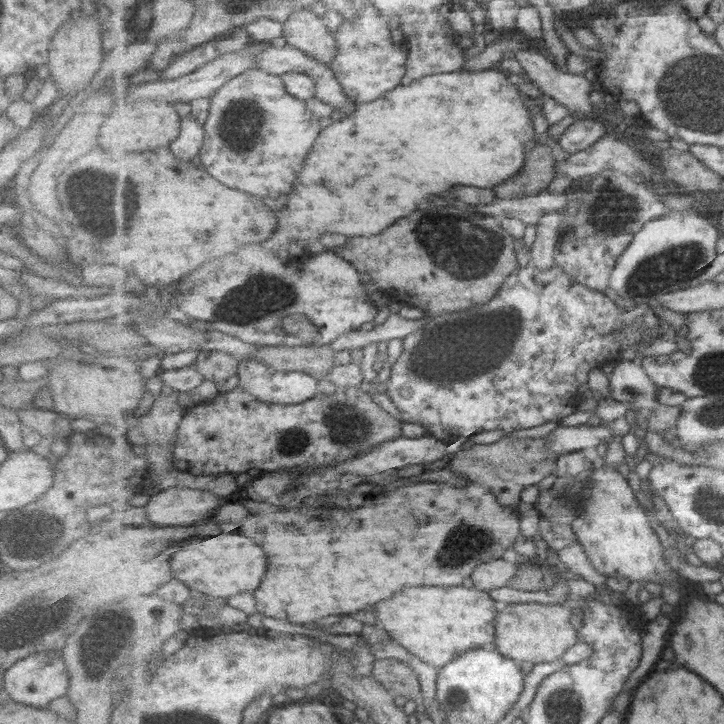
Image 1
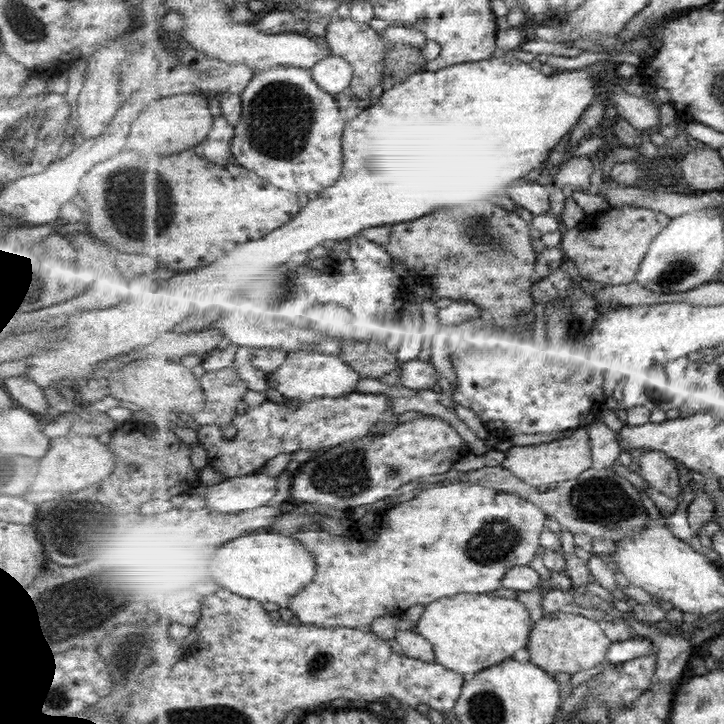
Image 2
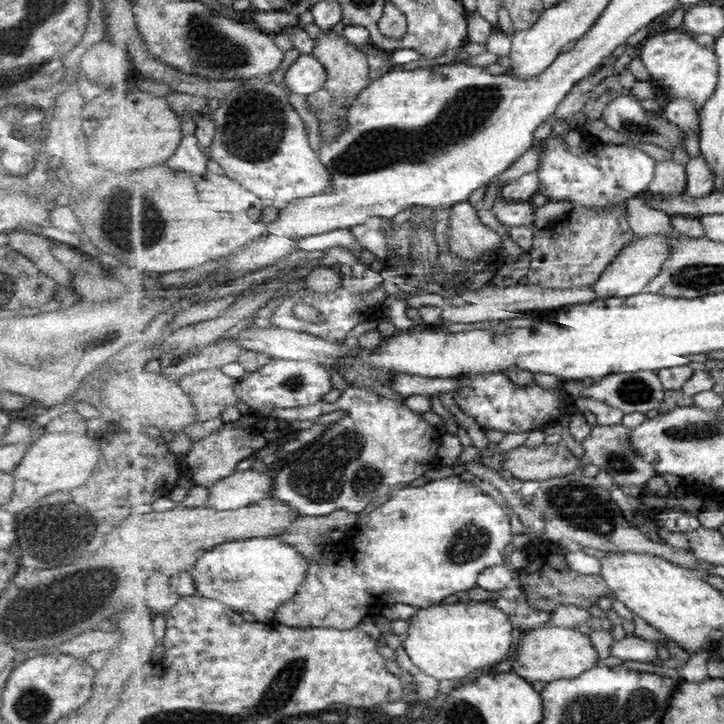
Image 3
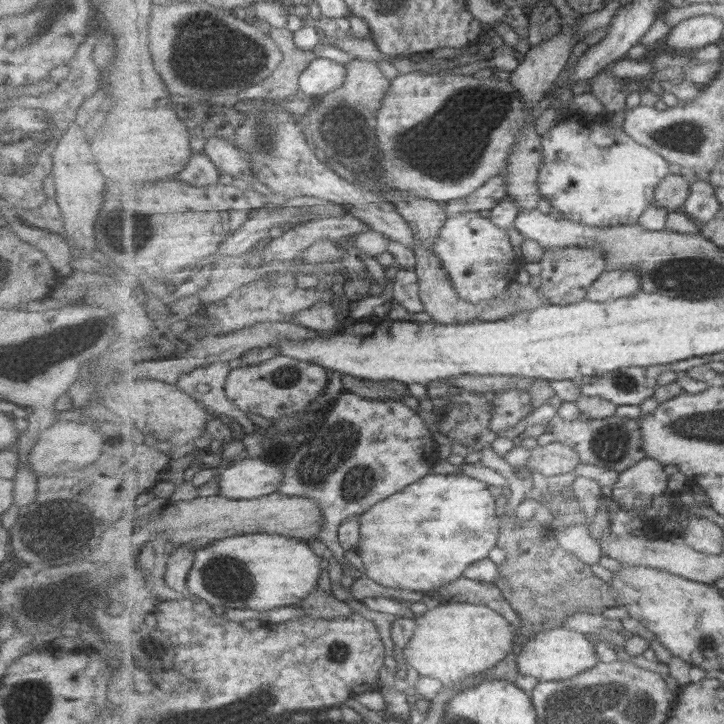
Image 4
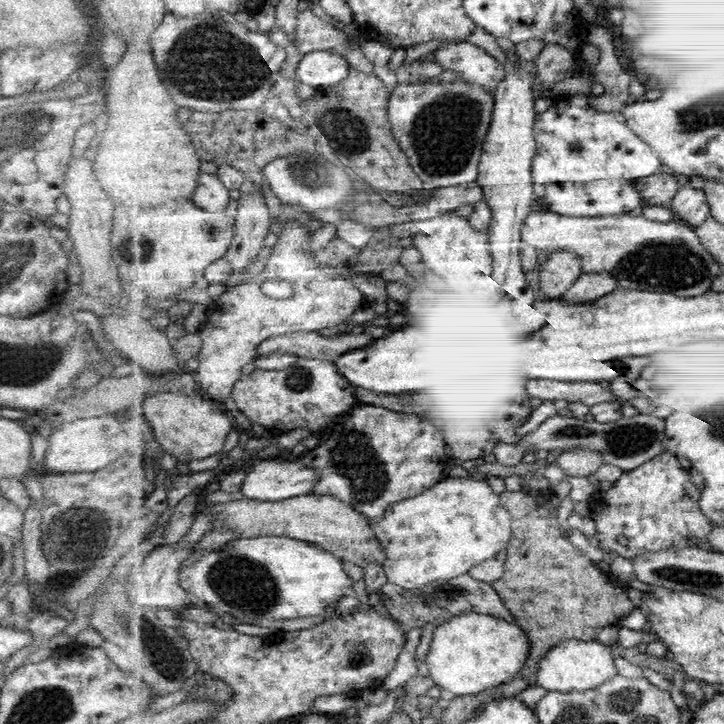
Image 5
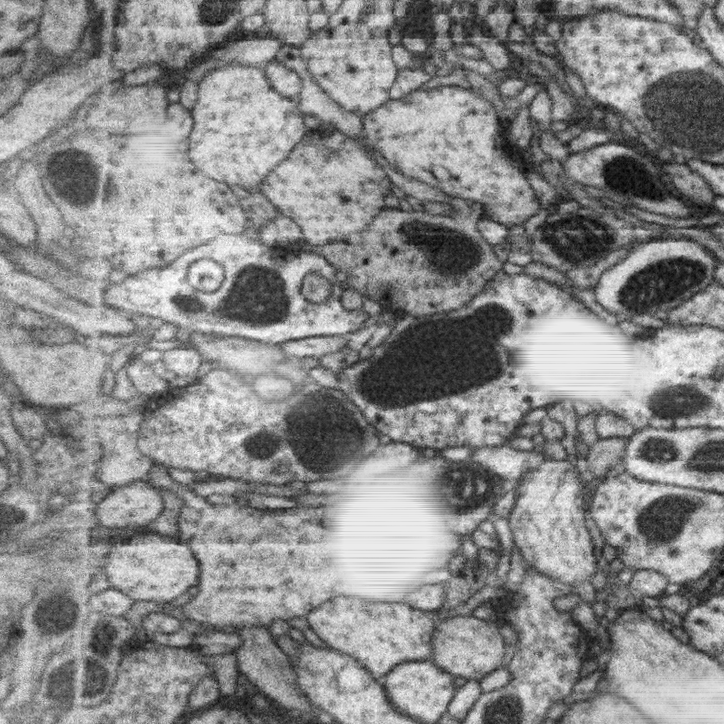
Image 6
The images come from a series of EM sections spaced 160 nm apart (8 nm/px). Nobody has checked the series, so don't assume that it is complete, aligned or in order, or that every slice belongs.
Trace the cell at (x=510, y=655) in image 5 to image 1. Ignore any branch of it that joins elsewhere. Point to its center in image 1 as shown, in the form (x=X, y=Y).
(x=438, y=625)

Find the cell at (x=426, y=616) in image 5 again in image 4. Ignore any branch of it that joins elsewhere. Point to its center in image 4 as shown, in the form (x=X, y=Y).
(x=466, y=590)

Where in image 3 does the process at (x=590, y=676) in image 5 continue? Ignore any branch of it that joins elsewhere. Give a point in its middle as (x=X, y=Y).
(x=550, y=654)

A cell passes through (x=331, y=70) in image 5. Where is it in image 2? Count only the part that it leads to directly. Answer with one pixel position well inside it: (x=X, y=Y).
(x=334, y=75)

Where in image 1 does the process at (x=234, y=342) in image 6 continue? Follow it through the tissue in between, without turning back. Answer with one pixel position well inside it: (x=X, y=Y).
(x=317, y=361)

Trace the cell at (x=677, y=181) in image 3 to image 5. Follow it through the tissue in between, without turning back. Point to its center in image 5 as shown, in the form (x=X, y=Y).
(x=660, y=189)

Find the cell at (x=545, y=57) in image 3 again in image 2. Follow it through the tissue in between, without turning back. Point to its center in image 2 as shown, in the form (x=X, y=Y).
(x=609, y=13)

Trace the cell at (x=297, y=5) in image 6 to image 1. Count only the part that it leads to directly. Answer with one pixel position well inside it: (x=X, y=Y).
(x=304, y=31)

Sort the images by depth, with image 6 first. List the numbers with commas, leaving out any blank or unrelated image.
6, 1, 2, 3, 4, 5

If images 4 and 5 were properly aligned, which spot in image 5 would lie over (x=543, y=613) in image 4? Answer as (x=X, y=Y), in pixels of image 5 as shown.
(x=551, y=620)

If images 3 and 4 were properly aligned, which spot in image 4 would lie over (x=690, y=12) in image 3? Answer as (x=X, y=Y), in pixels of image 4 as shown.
(x=698, y=15)

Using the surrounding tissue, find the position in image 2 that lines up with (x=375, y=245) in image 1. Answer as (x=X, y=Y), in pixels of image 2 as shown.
(x=406, y=235)

